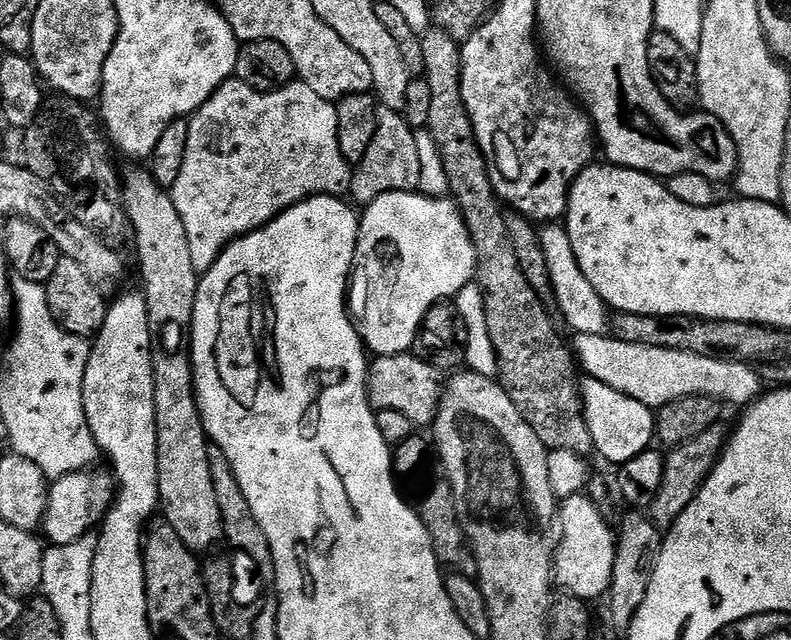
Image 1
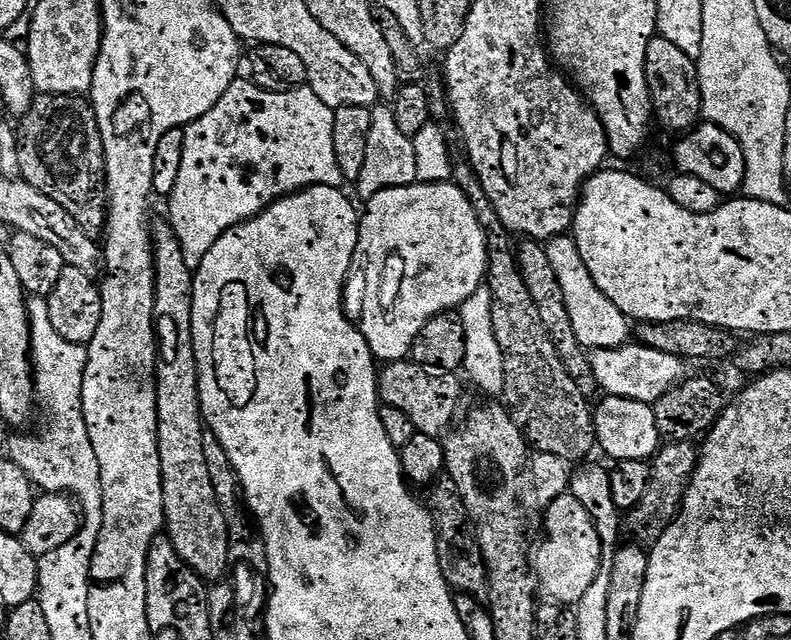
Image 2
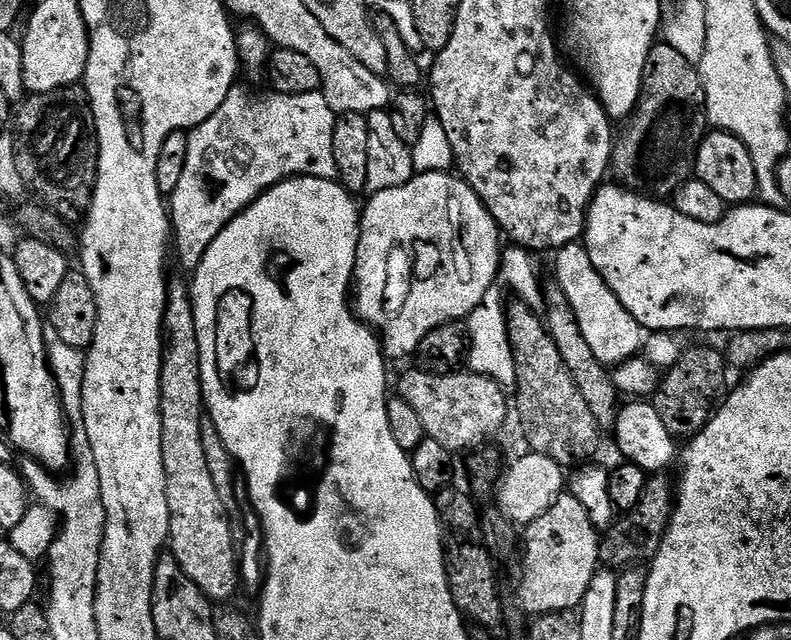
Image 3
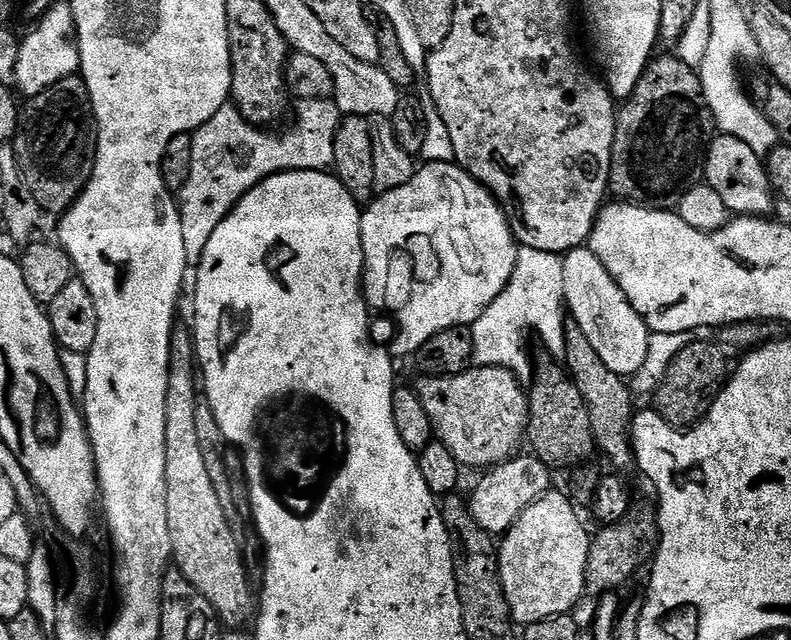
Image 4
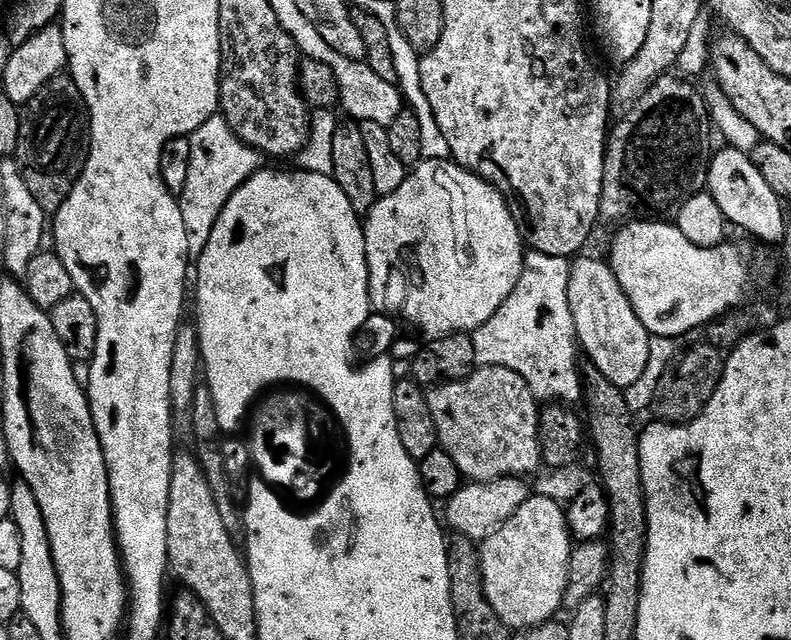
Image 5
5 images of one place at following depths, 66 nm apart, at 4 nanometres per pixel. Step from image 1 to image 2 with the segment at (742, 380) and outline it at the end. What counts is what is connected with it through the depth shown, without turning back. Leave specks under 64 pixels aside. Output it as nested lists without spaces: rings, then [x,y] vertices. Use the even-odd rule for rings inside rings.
[[[629,342],[623,348],[593,348],[588,361],[594,370],[597,385],[607,395],[630,398],[643,404],[655,404],[662,394],[666,394],[686,376],[686,364],[680,357],[662,354],[662,350],[648,348],[639,342]]]

